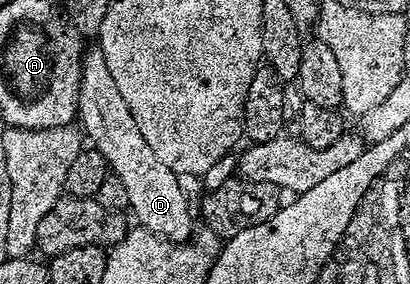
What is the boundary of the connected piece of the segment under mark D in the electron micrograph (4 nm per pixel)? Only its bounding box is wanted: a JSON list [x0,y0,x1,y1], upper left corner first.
[77,47,191,243]

